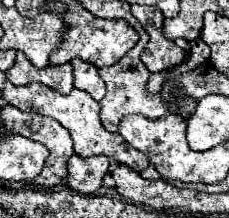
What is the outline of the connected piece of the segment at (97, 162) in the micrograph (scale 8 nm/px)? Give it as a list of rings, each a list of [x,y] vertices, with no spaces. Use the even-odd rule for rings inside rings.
[[[71,156],[63,184],[79,194],[93,194],[103,184],[107,164],[109,164],[109,158],[105,156],[99,156],[99,158],[91,156],[85,160],[79,156]]]

